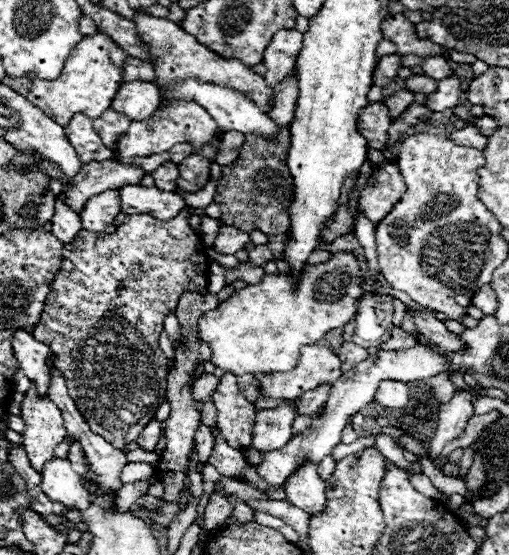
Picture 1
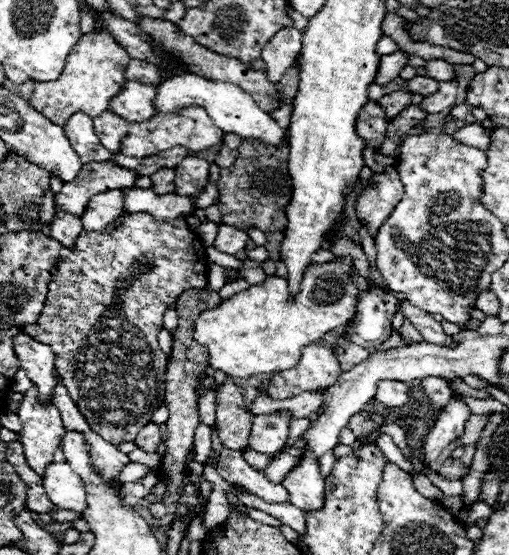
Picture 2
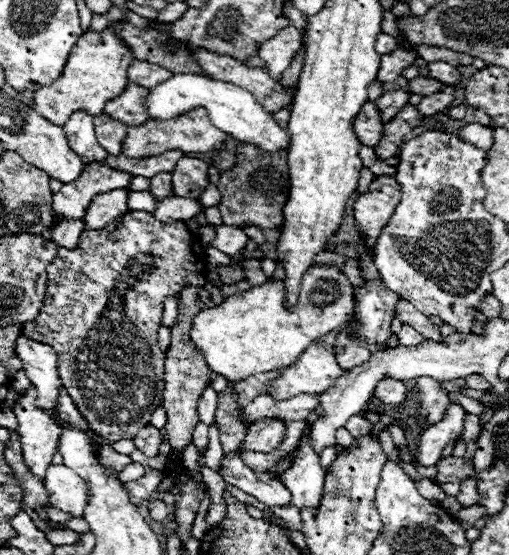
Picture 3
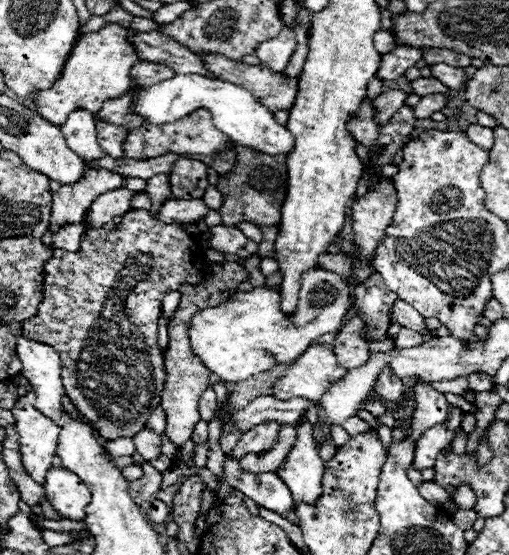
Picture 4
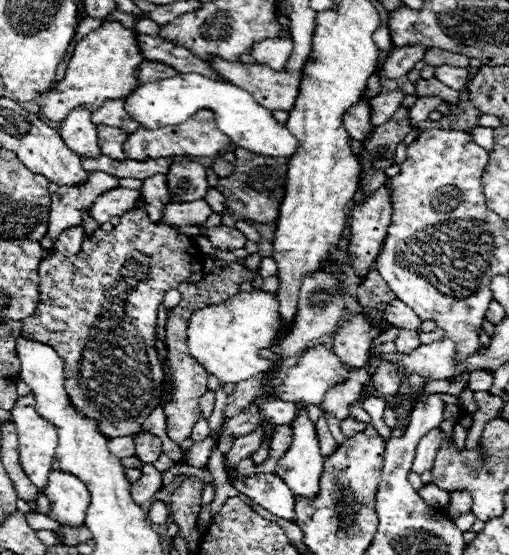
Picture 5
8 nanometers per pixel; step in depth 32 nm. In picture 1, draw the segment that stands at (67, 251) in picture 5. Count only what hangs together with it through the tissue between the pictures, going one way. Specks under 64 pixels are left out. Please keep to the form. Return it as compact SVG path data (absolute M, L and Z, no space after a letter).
M56 202L56 214L52 218L52 234L64 242L70 244L72 238L76 238L76 234L82 230L82 222L80 216L76 212L72 212L64 202Z

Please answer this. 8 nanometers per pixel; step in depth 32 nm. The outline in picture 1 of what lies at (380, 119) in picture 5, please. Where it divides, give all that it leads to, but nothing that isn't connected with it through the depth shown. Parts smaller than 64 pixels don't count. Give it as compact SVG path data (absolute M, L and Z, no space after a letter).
M400 90L400 92L394 92L392 96L384 98L382 104L388 108L390 118L396 118L396 116L400 116L400 114L412 104L412 100L414 100L414 94L412 94L412 92Z

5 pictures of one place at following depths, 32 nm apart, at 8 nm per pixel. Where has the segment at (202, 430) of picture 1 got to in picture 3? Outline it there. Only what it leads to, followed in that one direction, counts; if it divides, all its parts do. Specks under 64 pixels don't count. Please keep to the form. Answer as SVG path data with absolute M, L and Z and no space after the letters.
M200 422L194 430L194 436L192 436L192 442L196 444L196 448L206 448L208 446L208 426L204 422Z

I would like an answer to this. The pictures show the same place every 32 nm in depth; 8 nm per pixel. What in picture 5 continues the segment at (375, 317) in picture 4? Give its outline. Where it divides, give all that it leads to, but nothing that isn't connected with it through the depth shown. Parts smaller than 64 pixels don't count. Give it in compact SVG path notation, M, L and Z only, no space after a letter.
M370 270L366 280L358 286L358 300L364 308L364 314L376 322L384 322L380 308L382 308L382 304L388 304L394 298L396 296L388 288L388 284L382 280L378 270Z

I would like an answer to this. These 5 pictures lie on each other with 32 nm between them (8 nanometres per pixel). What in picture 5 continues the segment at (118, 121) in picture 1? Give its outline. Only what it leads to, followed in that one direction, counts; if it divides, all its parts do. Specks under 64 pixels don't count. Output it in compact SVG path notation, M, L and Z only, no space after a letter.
M98 126L98 142L100 142L100 152L104 156L110 156L114 160L126 160L126 154L122 150L122 144L126 142L126 134L118 128L110 126Z

